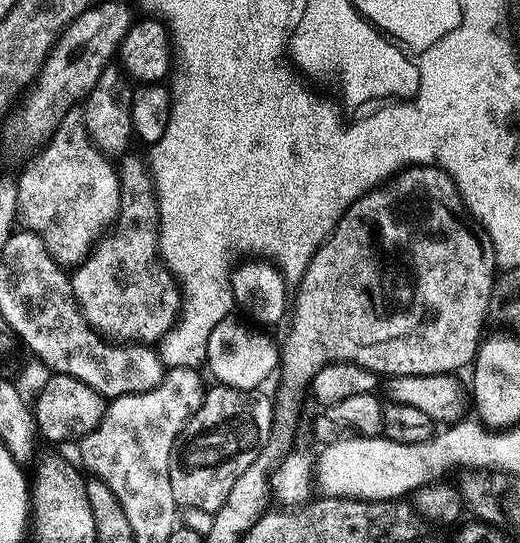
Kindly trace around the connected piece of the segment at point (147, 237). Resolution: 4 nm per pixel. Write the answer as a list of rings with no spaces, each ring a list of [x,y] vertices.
[[[126,154],[119,163],[121,209],[117,221],[92,254],[77,265],[71,282],[75,301],[92,331],[120,345],[156,345],[176,322],[181,297],[157,249],[157,195],[146,160],[133,154]]]

